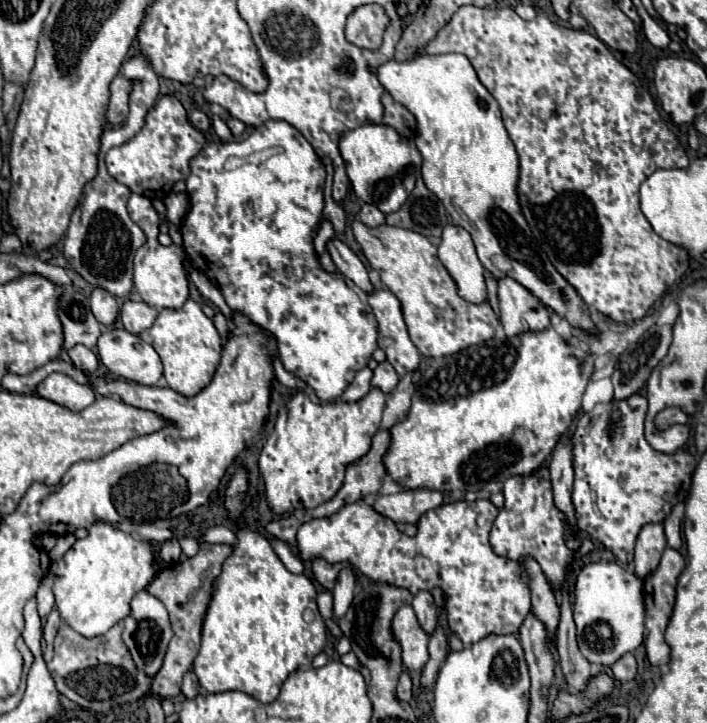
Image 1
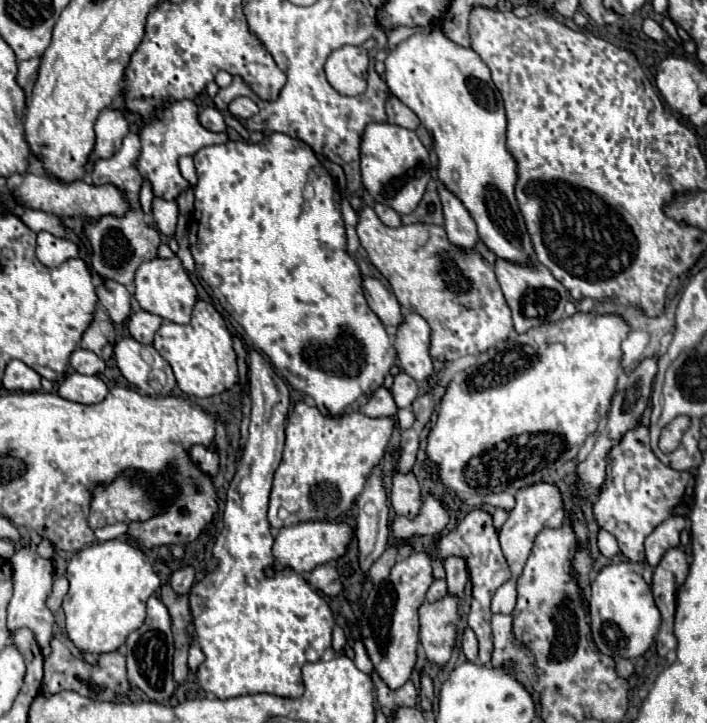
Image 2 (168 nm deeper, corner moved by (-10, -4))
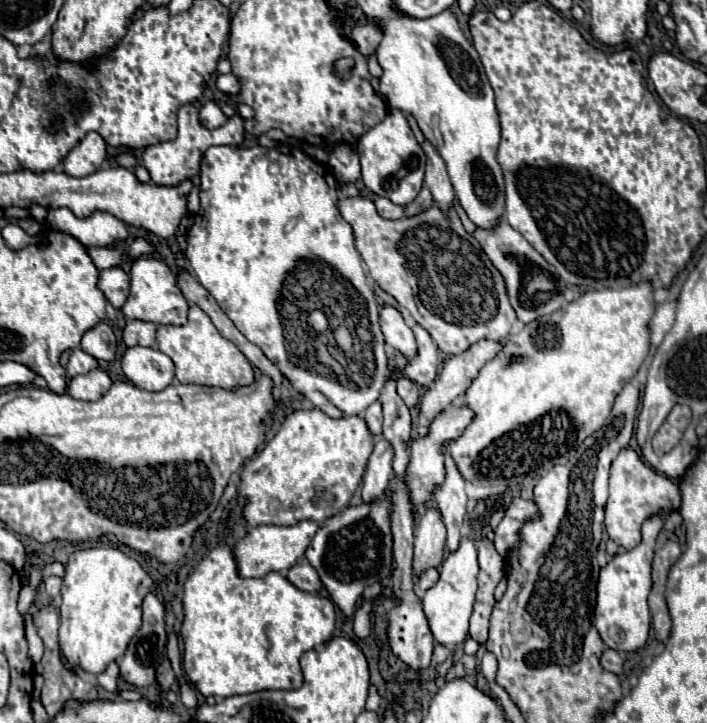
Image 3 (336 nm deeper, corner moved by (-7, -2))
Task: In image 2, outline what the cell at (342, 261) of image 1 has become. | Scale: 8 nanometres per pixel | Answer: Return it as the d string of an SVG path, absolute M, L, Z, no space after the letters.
M363 277L363 293L371 311L381 319L383 325L397 327L403 321L399 301L379 279Z

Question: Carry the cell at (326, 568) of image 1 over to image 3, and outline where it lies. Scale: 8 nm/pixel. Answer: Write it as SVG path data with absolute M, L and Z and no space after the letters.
M300 561L294 567L290 567L286 579L292 585L296 585L300 591L306 591L306 593L318 593L322 589L322 581L320 581L316 569L312 569L312 565L308 565L308 561Z

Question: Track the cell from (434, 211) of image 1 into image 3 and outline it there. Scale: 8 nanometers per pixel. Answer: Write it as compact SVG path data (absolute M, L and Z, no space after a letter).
M422 187L422 191L418 193L418 197L416 197L412 203L408 203L408 205L404 207L404 213L406 213L408 217L412 217L412 215L418 215L418 213L430 209L432 205L434 205L432 193L428 191L428 187Z

